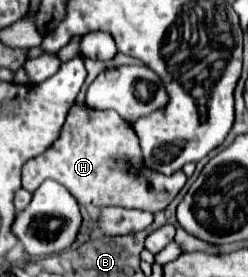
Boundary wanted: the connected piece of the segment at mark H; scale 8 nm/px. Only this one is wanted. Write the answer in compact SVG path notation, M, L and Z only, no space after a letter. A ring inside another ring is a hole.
M73 103L59 139L45 153L29 159L23 165L23 189L29 193L33 193L45 179L55 179L65 185L85 209L117 205L157 213L173 201L173 197L185 185L187 175L183 171L161 175L159 171L147 167L137 133L133 131L131 123L127 123L115 111Z

